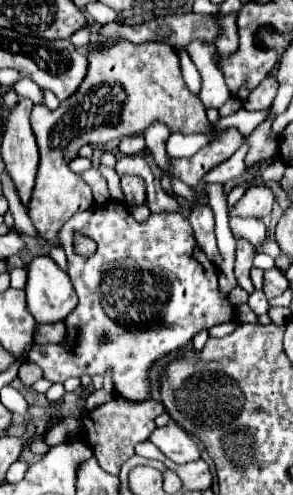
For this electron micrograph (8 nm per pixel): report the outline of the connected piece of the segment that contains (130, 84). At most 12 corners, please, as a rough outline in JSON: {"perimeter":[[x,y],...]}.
{"perimeter":[[166,42],[88,56],[82,86],[32,108],[28,216],[46,242],[94,202],[68,162],[92,138],[212,132]]}

